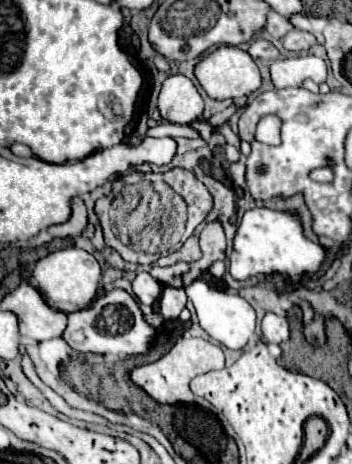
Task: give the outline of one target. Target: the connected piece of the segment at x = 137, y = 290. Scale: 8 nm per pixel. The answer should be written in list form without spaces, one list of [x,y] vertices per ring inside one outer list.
[[[140,271],[136,275],[136,279],[132,281],[132,289],[134,289],[134,295],[138,297],[138,301],[144,305],[156,305],[156,301],[162,297],[160,283],[156,279],[152,279],[152,275],[146,271]]]

